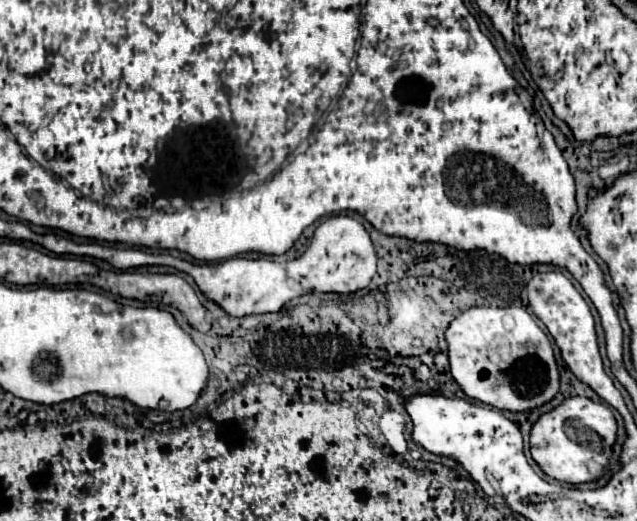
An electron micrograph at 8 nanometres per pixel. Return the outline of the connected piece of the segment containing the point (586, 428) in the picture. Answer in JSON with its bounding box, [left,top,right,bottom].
[529,396,617,484]

